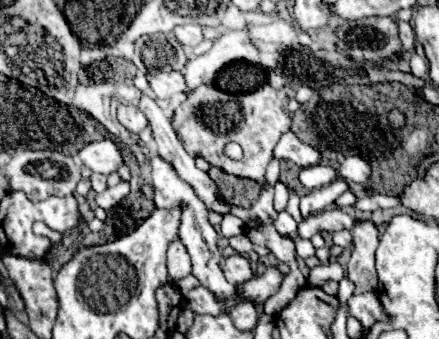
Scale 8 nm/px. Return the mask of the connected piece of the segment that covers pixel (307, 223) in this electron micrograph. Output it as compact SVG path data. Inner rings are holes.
M332 208L332 210L324 210L324 212L318 212L318 214L312 214L308 218L304 218L300 224L298 224L298 238L304 238L304 240L310 240L314 234L320 234L320 232L336 232L336 230L350 230L354 224L354 218L348 216L346 212L342 212L340 208Z

